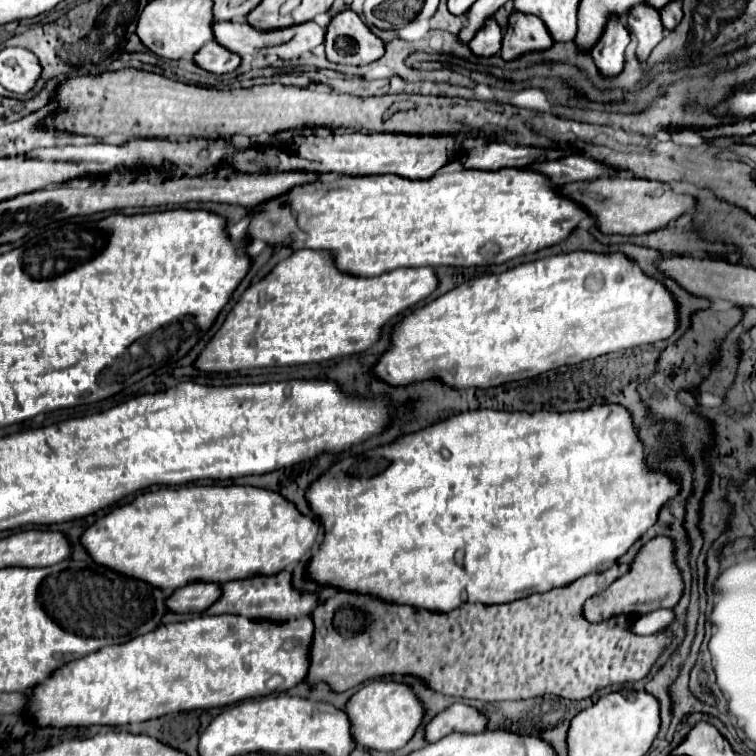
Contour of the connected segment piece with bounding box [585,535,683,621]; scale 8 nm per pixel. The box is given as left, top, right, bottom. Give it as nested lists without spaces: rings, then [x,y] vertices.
[[[671,537],[651,539],[635,557],[631,571],[619,577],[609,589],[597,593],[585,603],[585,617],[589,621],[603,621],[621,613],[643,615],[663,607],[675,607],[683,595],[683,575],[675,563],[675,541]]]

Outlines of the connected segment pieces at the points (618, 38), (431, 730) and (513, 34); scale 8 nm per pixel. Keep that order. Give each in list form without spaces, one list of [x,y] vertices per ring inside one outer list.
[[[611,15],[605,25],[603,35],[599,37],[595,47],[591,49],[591,55],[603,75],[613,77],[617,73],[621,73],[627,43],[629,43],[627,25],[623,23],[623,19],[619,15]]]
[[[453,703],[445,711],[441,711],[425,729],[427,741],[439,741],[441,737],[459,731],[459,733],[479,733],[485,731],[489,717],[479,713],[475,707],[465,703]]]
[[[513,11],[509,15],[507,31],[503,35],[501,57],[505,61],[513,61],[521,53],[549,49],[551,43],[553,43],[553,39],[551,39],[545,23],[537,15]]]

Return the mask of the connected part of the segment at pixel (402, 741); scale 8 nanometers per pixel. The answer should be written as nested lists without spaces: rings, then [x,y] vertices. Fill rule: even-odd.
[[[373,681],[365,685],[351,697],[345,711],[353,721],[353,735],[357,737],[357,743],[365,749],[377,751],[397,751],[405,747],[425,717],[423,701],[411,685],[401,681]]]

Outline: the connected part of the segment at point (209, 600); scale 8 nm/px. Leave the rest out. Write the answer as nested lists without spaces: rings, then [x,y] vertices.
[[[193,583],[173,591],[169,609],[177,613],[203,613],[221,597],[219,583]]]

